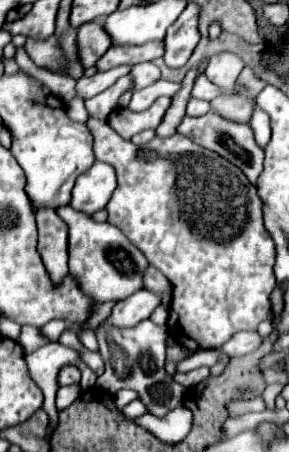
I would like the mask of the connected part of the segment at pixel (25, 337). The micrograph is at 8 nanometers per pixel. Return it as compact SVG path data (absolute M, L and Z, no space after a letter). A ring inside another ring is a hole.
M22 327L22 333L20 333L20 337L18 337L18 343L22 345L22 349L24 349L26 353L32 353L32 351L36 351L38 347L48 345L50 339L48 339L38 327Z

